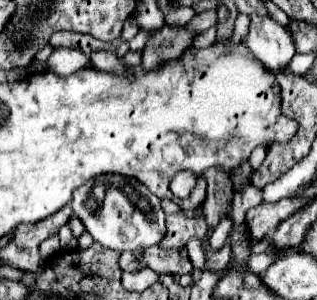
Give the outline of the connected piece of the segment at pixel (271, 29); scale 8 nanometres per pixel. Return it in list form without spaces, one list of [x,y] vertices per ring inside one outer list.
[[[250,17],[248,49],[274,73],[290,73],[290,61],[296,55],[294,39],[286,27],[270,17]]]

